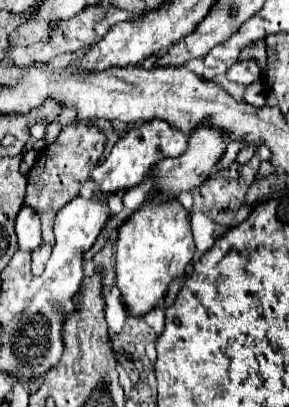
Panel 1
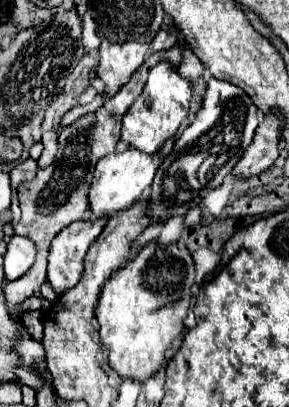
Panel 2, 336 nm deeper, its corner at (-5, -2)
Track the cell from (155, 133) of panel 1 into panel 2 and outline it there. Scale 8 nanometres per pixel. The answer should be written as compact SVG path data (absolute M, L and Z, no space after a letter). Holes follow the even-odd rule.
M161 62L149 70L149 80L143 88L143 94L133 102L133 106L123 116L121 140L129 148L137 148L143 154L157 152L169 138L177 136L179 128L185 124L191 108L191 84L183 80L177 70Z

